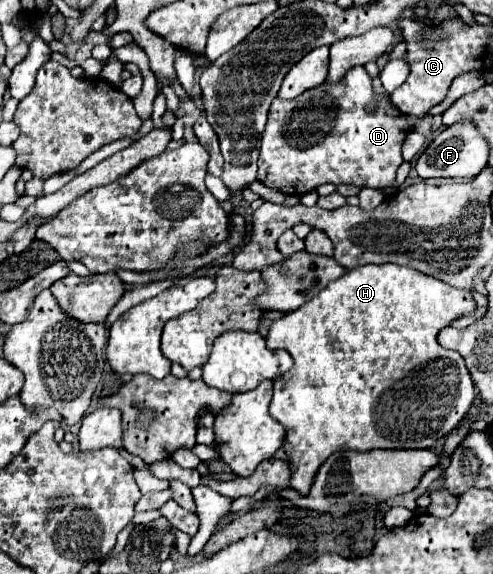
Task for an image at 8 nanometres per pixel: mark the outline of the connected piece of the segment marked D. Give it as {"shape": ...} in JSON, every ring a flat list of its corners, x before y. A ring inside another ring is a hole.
{"shape":[[355,66,353,70,349,70,349,74,345,74,343,80,335,82,335,84,327,84,323,82,321,86,315,86,313,90,307,90,305,94,293,98,293,100,283,100,283,98,275,98,273,104,271,104,271,110,269,110,269,120,267,120,267,126,265,126,265,132,261,136,261,154,259,154,259,174,257,174,257,180,263,182,265,186,269,188,277,188,285,194,305,194,309,190,315,190,317,186,325,184,325,182,331,182,331,184,353,184,353,186,359,186,359,188,387,188,387,186,393,186,395,182,395,174,397,174,397,168,401,166,403,162,403,156,401,156,401,144,403,140,407,138,407,134,411,132,411,116,407,114,401,114,401,110,395,110,395,106,389,102,389,96,377,96,373,92,373,86,371,86,371,76,367,74,367,70,363,66],[375,102,375,110,369,112,367,106]]}

